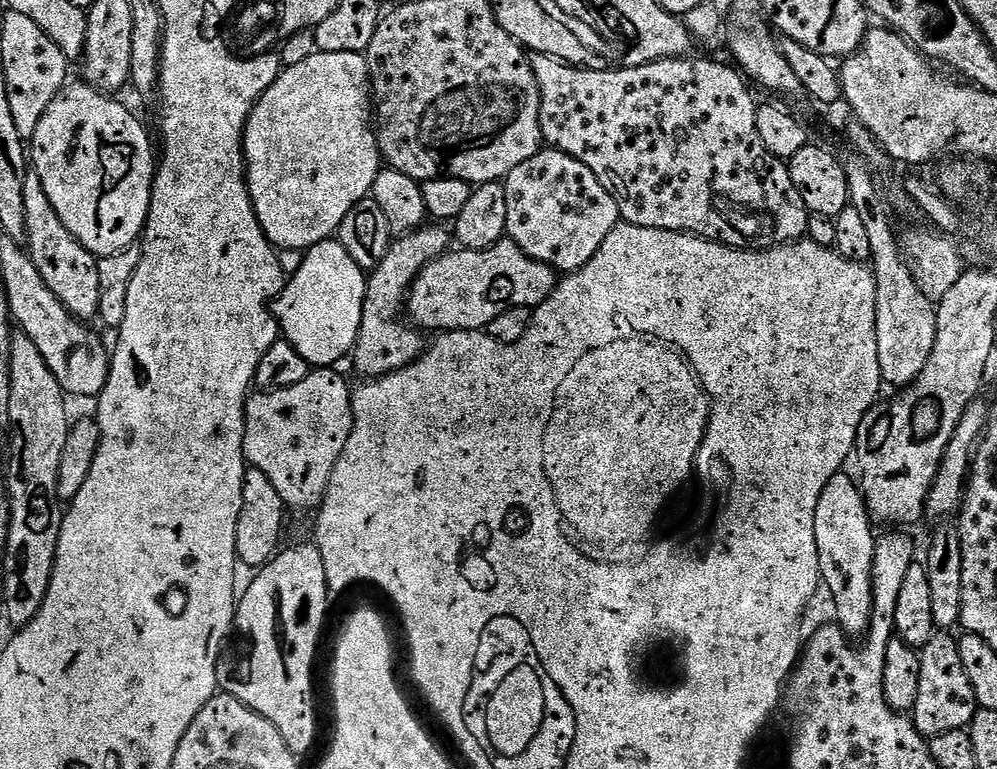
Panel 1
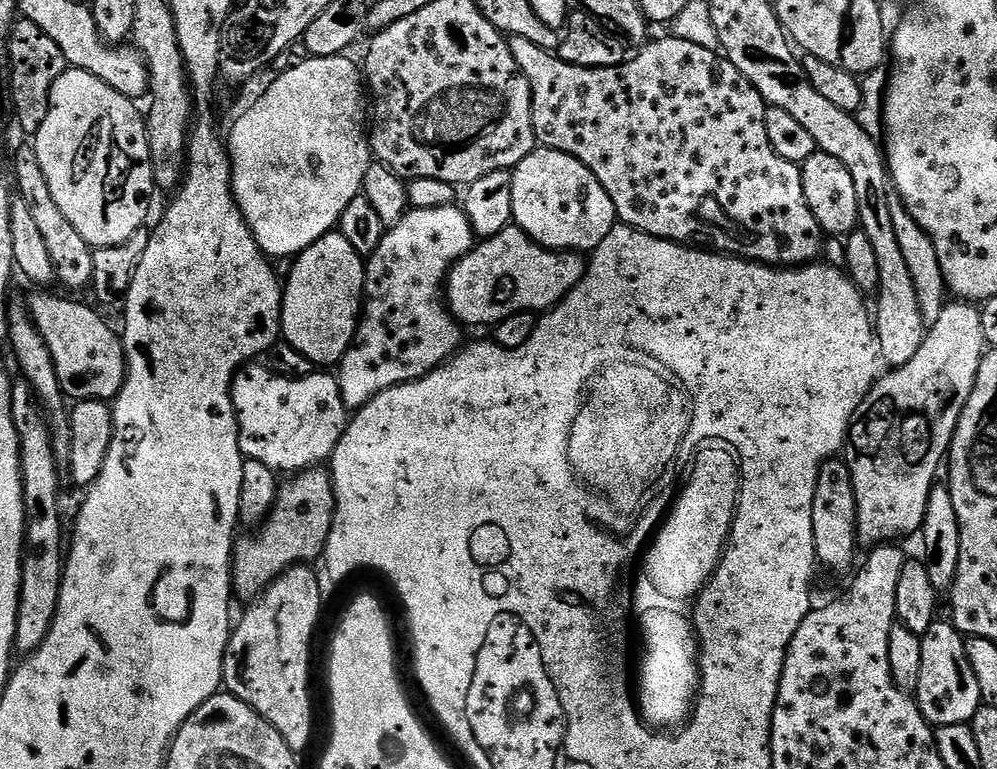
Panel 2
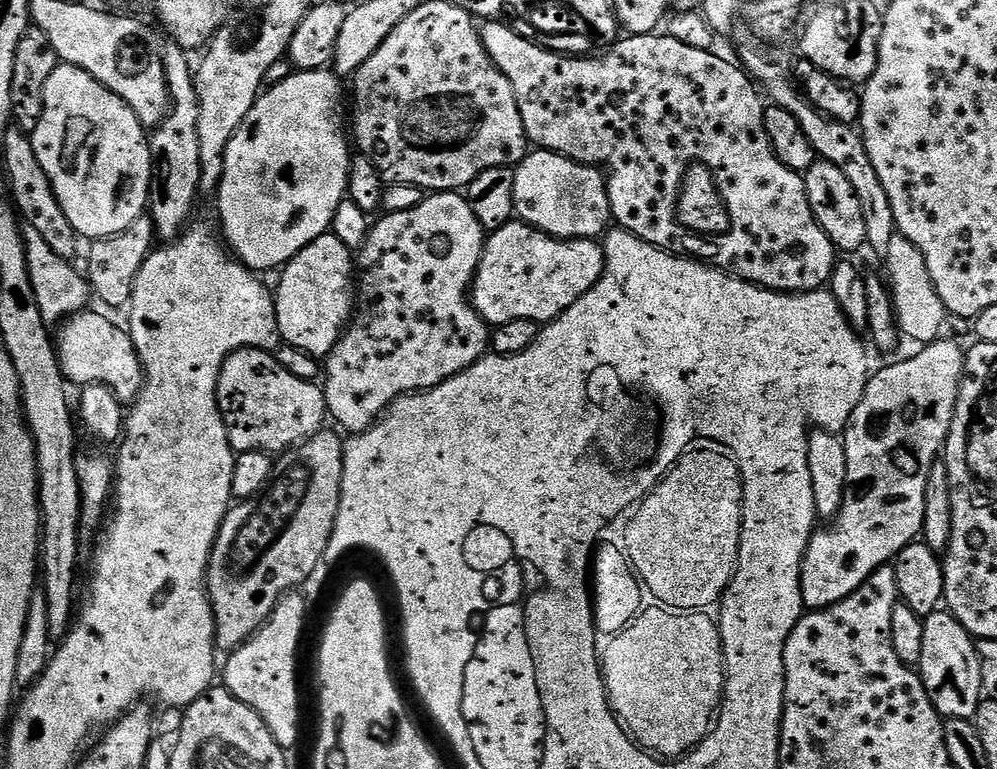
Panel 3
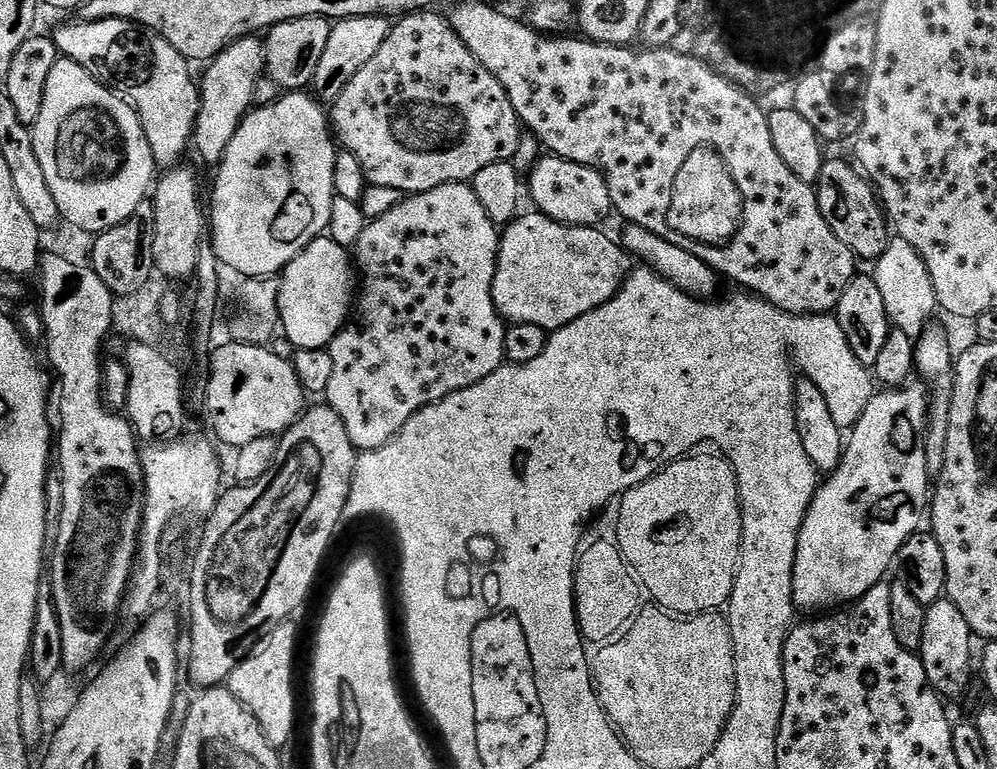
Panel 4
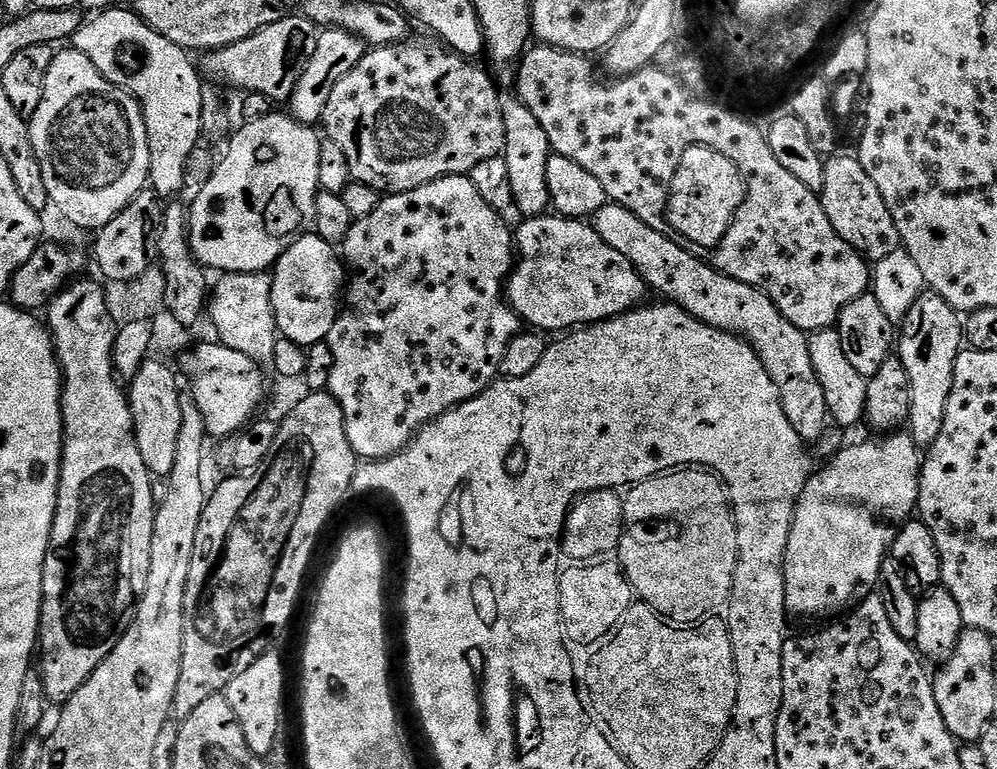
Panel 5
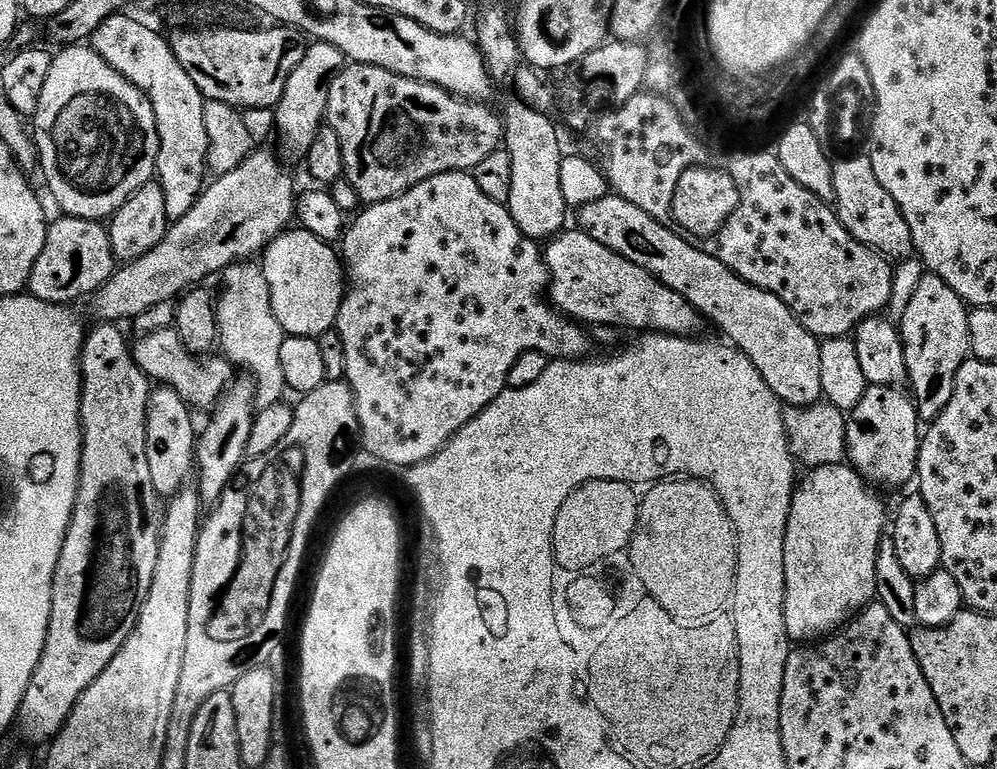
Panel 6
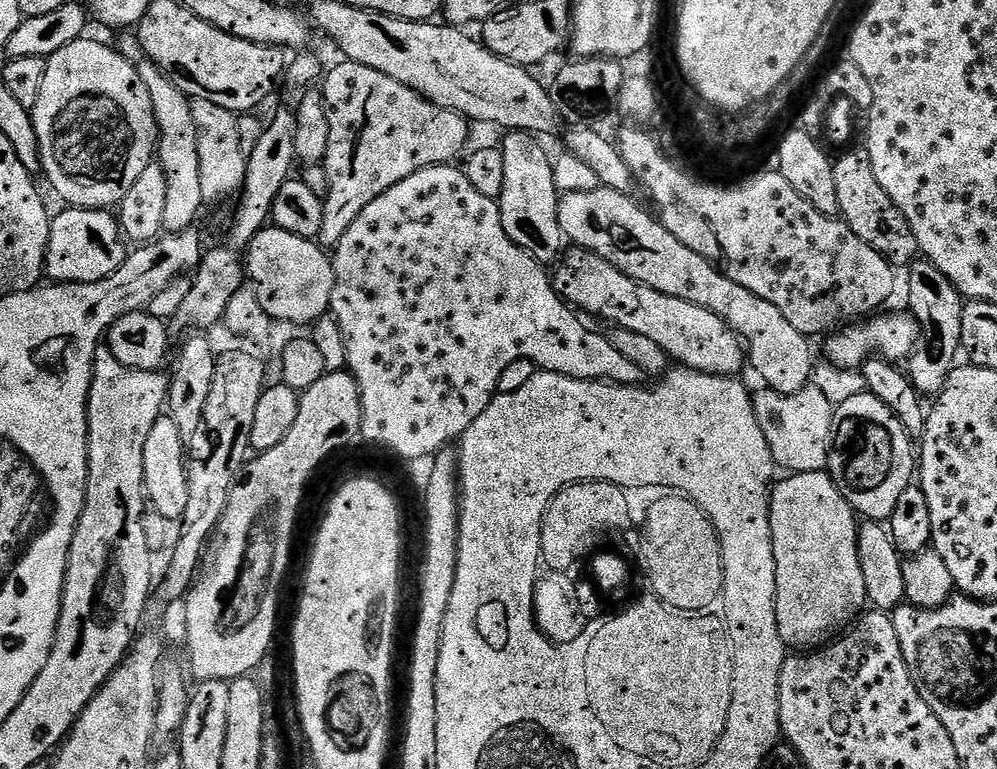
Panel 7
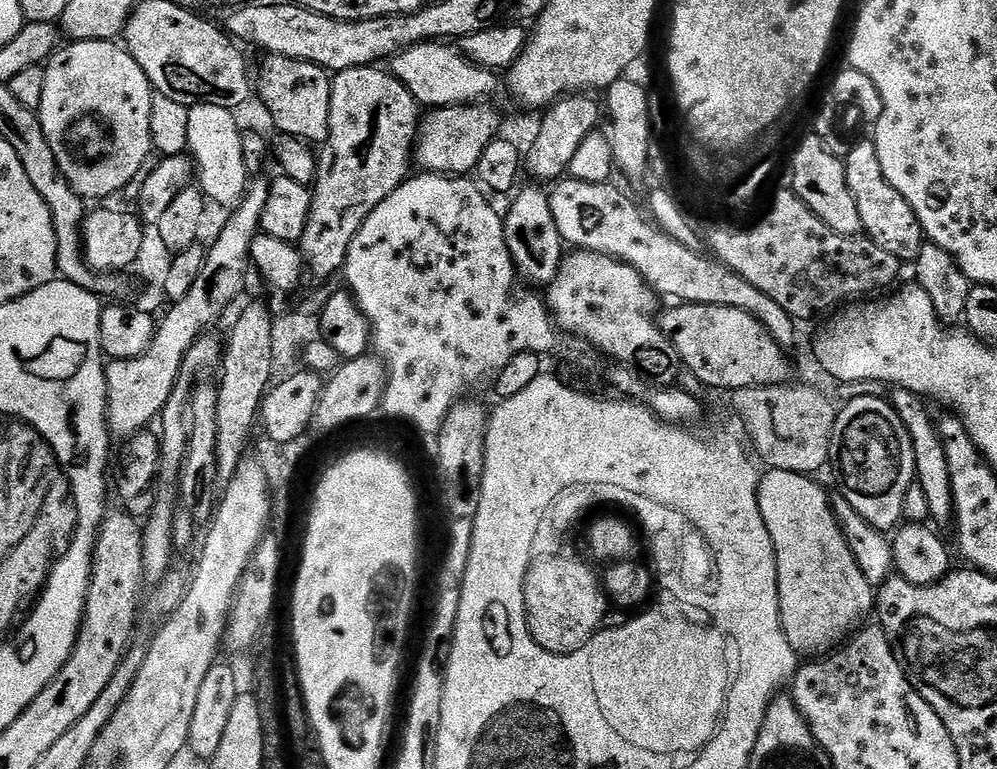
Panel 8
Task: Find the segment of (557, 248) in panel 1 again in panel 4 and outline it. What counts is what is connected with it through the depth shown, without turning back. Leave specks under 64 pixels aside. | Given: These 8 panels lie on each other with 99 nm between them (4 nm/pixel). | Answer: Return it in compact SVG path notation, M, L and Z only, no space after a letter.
M551 154L541 155L540 159L532 165L526 176L526 192L532 195L535 211L556 220L559 224L566 224L570 228L590 228L603 225L603 220L613 215L612 199L608 184L604 180L604 173L596 168L582 166L578 162L570 162L561 156Z

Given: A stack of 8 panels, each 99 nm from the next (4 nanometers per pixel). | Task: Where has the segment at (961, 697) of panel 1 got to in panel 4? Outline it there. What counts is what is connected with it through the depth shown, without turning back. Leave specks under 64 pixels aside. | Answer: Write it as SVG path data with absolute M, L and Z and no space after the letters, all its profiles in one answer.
M942 598L923 609L918 655L929 684L945 701L951 702L968 692L972 680L972 640L974 633L952 600Z

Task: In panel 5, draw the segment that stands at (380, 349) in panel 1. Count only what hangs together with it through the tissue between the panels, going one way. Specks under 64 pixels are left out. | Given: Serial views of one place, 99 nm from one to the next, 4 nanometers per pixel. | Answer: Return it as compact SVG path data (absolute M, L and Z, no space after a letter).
M467 175L447 176L409 192L385 195L374 214L366 214L366 218L353 223L350 234L342 245L342 256L350 273L350 283L346 288L346 299L339 309L339 316L326 343L334 354L334 370L330 374L327 391L336 399L338 406L342 406L346 438L350 438L350 446L356 451L357 457L375 462L384 460L387 456L395 456L407 448L416 433L422 431L431 420L437 420L451 408L457 408L462 402L482 394L501 375L500 367L506 354L506 346L510 346L513 338L522 331L522 321L506 299L506 281L512 275L514 267L514 232L511 227L508 229L504 220L507 219L501 213L486 206L482 194L478 194L474 187L471 175Z

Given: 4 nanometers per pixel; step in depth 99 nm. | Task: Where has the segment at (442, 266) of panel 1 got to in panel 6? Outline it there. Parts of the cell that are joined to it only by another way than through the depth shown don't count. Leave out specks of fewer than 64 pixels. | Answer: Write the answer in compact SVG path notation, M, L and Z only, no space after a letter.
M583 230L561 231L543 249L546 265L546 296L555 311L581 325L605 324L608 328L633 328L636 334L665 332L695 337L698 313L682 294L670 290L642 266L634 266L622 254L594 242Z

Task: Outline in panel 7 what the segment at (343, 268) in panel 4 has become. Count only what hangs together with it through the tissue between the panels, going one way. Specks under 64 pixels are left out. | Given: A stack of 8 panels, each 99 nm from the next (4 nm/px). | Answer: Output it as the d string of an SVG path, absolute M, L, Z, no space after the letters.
M266 226L251 240L246 249L246 270L267 316L275 321L312 324L329 311L334 272L332 259L325 252L317 241L275 226Z

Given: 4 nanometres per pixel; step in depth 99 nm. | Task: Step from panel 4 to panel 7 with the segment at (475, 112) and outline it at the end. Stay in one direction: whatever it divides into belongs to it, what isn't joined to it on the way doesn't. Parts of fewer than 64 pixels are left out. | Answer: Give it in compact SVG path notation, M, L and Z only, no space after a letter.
M343 63L329 72L327 69L322 80L326 118L330 122L330 142L322 161L329 176L329 192L324 197L322 230L318 237L319 243L324 246L335 246L342 234L354 226L354 218L358 218L358 214L362 214L362 210L366 210L374 198L386 194L390 186L398 186L398 182L423 168L438 168L456 162L460 151L468 144L470 127L469 121L459 112L438 106L422 94L410 90L410 86L402 86L402 82L394 82L394 78L370 66Z

